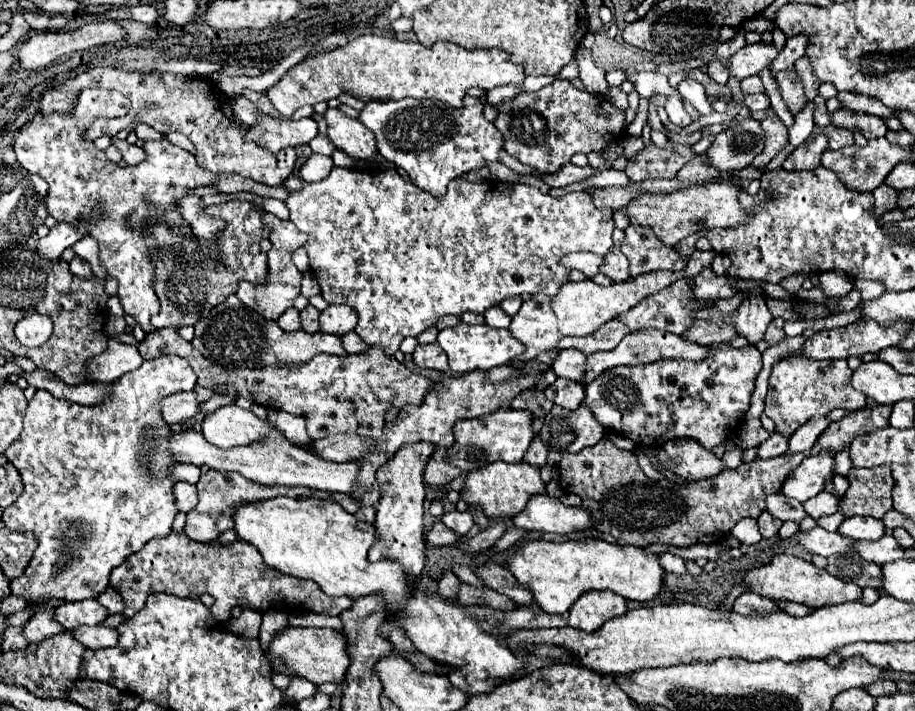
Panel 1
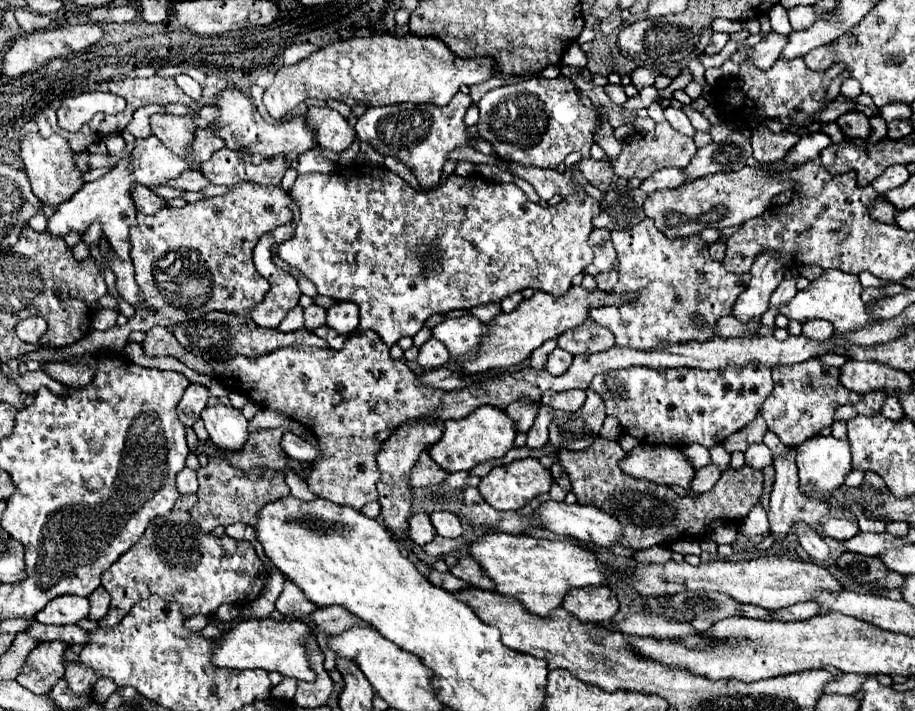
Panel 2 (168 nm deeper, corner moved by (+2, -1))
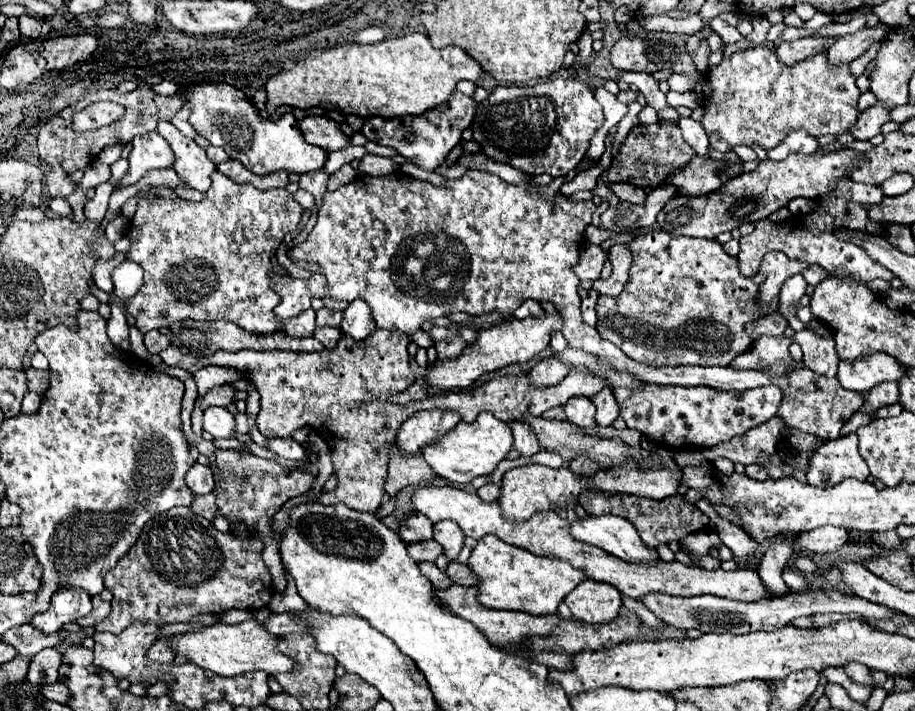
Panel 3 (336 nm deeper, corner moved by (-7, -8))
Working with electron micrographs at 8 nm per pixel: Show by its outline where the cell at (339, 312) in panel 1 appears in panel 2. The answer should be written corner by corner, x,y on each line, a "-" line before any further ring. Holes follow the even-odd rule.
336,302
326,310
326,326
340,334
352,334
358,328
358,308
352,302

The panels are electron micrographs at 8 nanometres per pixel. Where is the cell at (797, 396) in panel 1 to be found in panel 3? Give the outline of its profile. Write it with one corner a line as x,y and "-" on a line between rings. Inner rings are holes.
803,367
803,369
797,369
791,373
791,385
789,385
789,391
785,391
785,395
783,395
783,401
779,407
779,417
787,423
787,427
801,429
809,435
815,435
823,441
829,441
829,439
839,437
843,423
855,411
859,411
863,401
865,399
861,393
843,389
837,381
837,377
829,379
829,377
817,375
811,369

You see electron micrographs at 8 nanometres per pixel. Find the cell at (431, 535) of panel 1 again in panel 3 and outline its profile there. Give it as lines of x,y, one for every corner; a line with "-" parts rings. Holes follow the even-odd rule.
411,511
403,521
399,521
399,537
405,543
415,543
415,541
427,541
433,535
433,523
425,519
425,515

